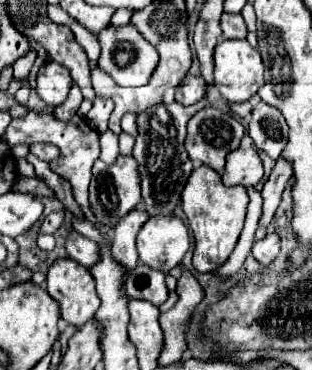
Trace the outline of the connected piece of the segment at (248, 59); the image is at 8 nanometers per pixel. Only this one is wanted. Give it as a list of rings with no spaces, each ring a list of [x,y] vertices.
[[[221,41],[215,47],[213,83],[229,103],[249,101],[263,85],[263,61],[247,41]]]

